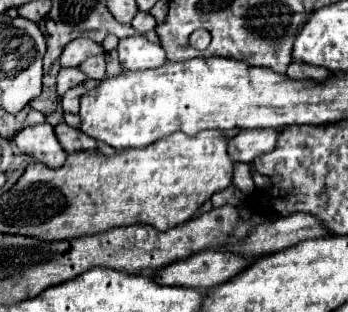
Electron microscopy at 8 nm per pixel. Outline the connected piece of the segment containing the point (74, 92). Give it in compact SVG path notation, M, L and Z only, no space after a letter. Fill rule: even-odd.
M74 86L70 88L64 96L62 96L62 108L64 112L70 112L70 114L78 114L78 102L80 102L80 96L86 92L84 86Z

